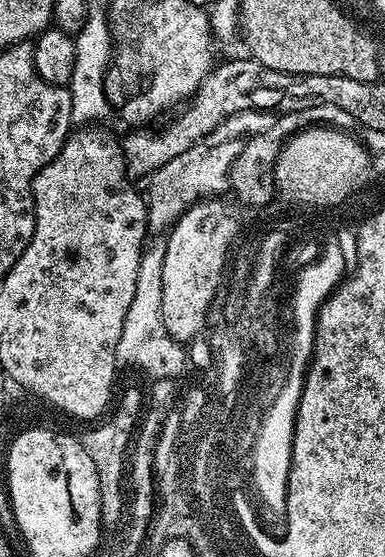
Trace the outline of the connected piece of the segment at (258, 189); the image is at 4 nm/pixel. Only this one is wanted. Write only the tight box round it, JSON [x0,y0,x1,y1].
[229,103,357,207]

